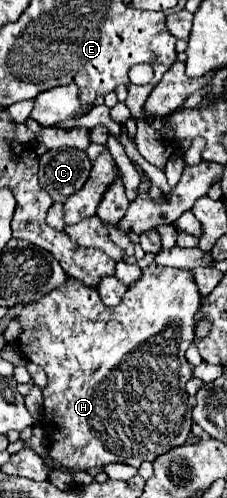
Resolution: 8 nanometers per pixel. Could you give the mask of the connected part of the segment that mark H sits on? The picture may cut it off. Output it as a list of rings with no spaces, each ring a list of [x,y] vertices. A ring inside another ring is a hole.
[[[150,264],[148,268],[142,270],[140,280],[132,282],[128,286],[128,292],[124,294],[122,302],[114,308],[102,304],[98,292],[94,288],[84,286],[80,280],[76,278],[66,278],[66,282],[62,286],[58,286],[56,290],[52,290],[50,294],[46,294],[44,298],[40,298],[38,302],[28,304],[26,308],[22,308],[22,312],[18,314],[18,322],[22,326],[22,332],[18,336],[18,348],[20,352],[34,364],[42,366],[46,376],[48,376],[48,384],[42,390],[44,396],[44,404],[42,404],[42,428],[46,432],[48,438],[48,450],[42,456],[44,464],[52,470],[56,464],[60,464],[66,472],[74,474],[74,472],[86,472],[94,466],[106,466],[106,464],[128,464],[138,468],[144,460],[156,460],[158,456],[166,454],[168,450],[186,444],[188,434],[190,434],[190,426],[192,426],[192,404],[190,404],[190,396],[186,394],[184,386],[186,382],[192,378],[192,366],[186,360],[186,350],[194,340],[194,330],[196,330],[196,314],[200,308],[200,294],[196,290],[194,278],[190,276],[190,270],[180,270],[180,268],[166,268],[166,266],[158,266],[158,264]]]

